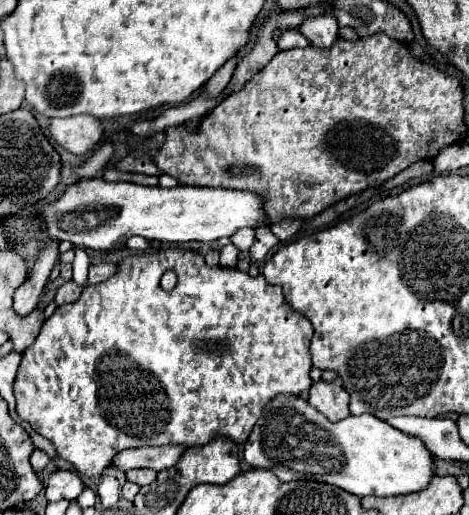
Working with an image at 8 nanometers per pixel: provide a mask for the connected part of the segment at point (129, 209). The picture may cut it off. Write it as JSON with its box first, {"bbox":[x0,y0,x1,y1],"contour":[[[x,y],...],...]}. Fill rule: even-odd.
{"bbox":[43,177,269,249],"contour":[[[99,177],[69,185],[57,203],[43,209],[43,217],[49,237],[71,241],[85,249],[115,249],[125,245],[131,235],[165,243],[209,243],[219,237],[231,237],[243,227],[257,229],[269,225],[265,199],[255,195],[255,191],[195,185],[161,189],[135,183],[107,183]]]}

